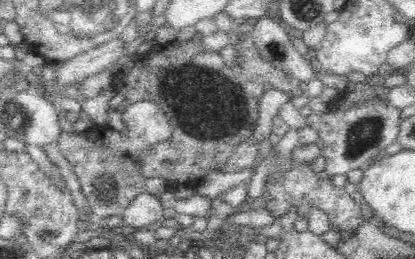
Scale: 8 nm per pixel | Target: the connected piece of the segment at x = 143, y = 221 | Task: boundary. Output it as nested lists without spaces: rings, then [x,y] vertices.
[[[148,192],[139,194],[123,212],[124,226],[119,233],[146,229],[164,216],[163,211],[159,197]]]

